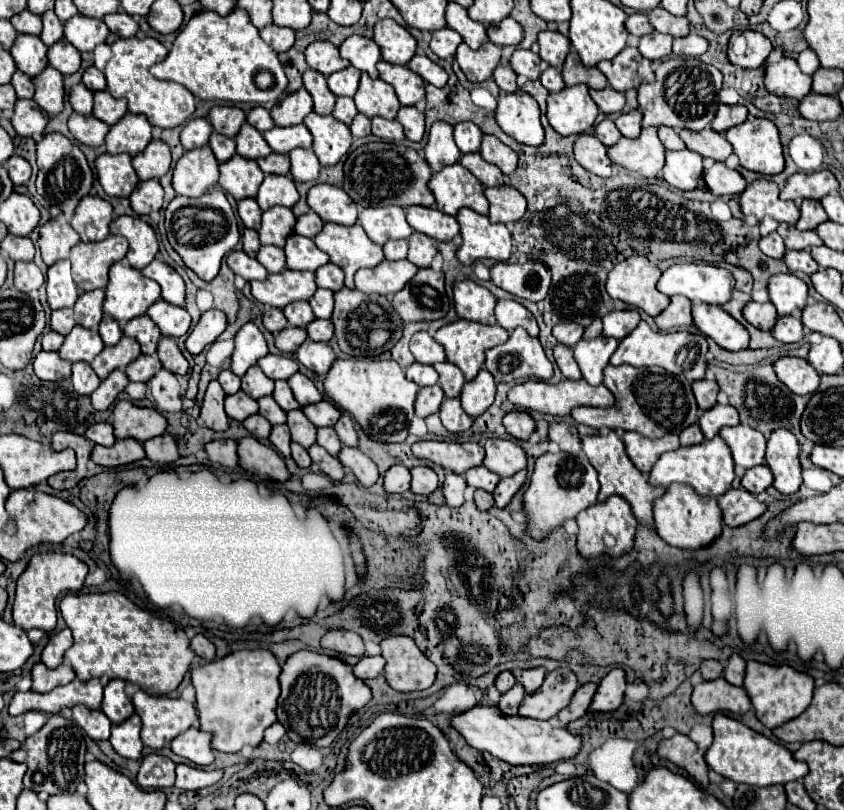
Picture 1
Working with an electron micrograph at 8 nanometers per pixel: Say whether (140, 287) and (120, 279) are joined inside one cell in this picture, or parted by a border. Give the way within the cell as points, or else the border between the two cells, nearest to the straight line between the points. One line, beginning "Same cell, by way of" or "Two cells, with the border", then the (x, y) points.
Same cell, by way of (140, 283)

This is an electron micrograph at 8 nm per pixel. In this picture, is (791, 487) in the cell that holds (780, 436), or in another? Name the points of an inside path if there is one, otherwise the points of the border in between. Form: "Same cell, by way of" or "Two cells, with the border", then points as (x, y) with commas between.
Same cell, by way of (787, 460), (787, 475)

